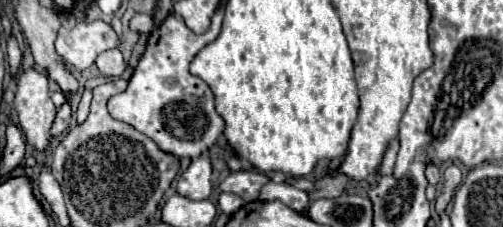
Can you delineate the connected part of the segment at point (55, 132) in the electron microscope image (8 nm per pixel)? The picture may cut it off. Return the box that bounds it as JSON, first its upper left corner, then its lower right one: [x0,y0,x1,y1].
[51,101,73,137]

